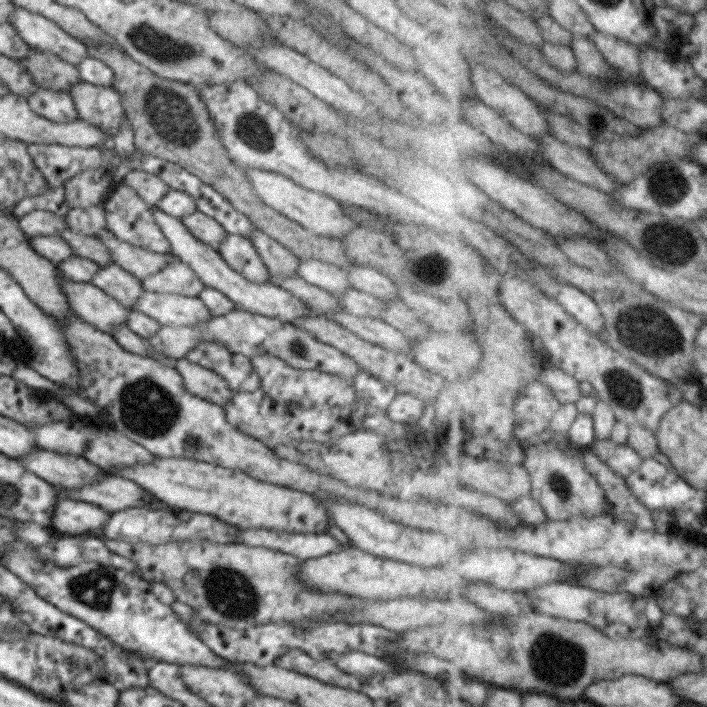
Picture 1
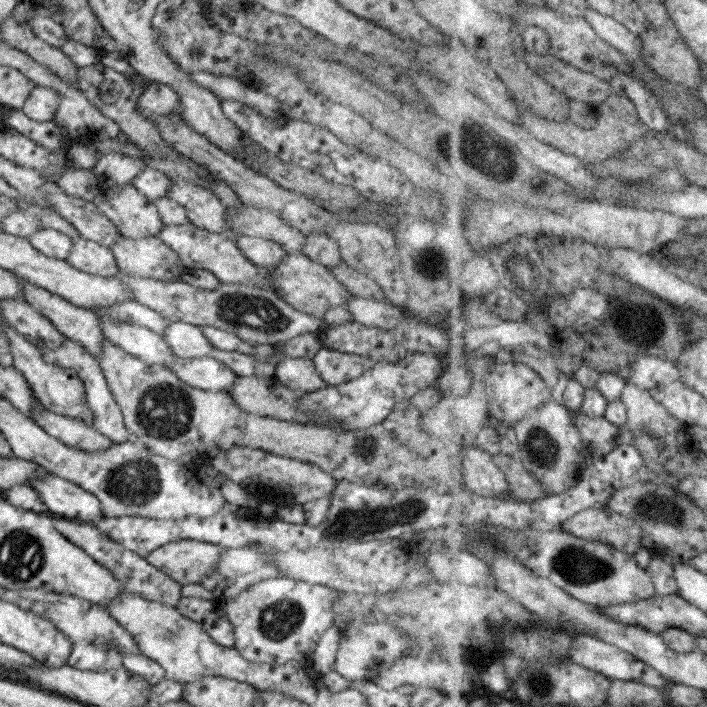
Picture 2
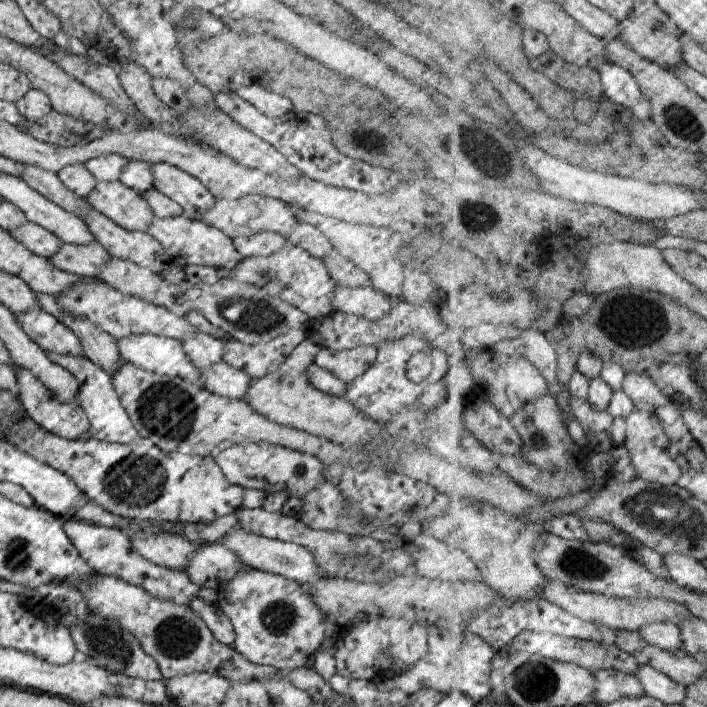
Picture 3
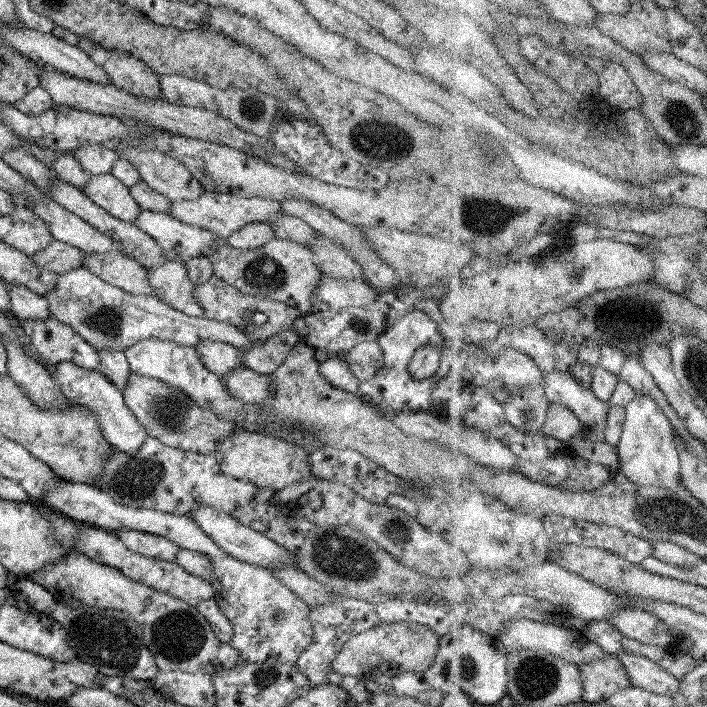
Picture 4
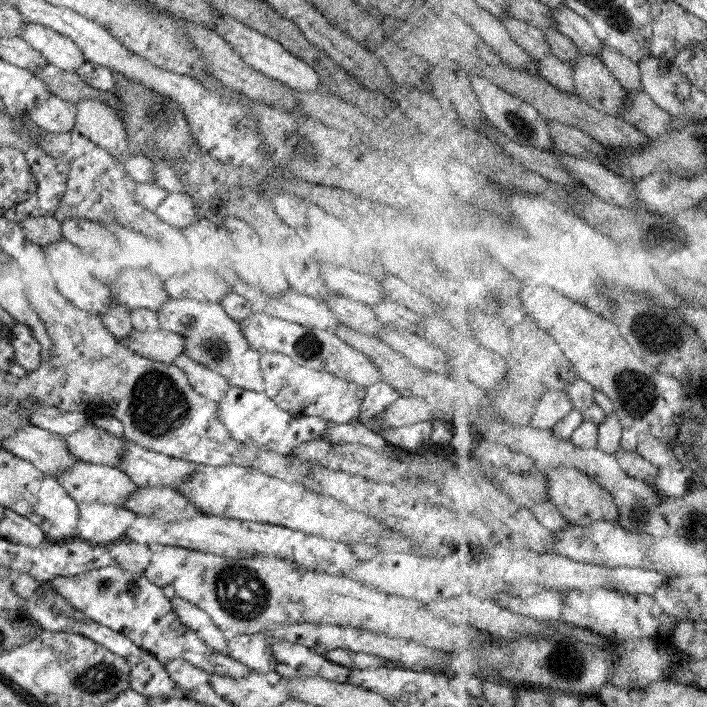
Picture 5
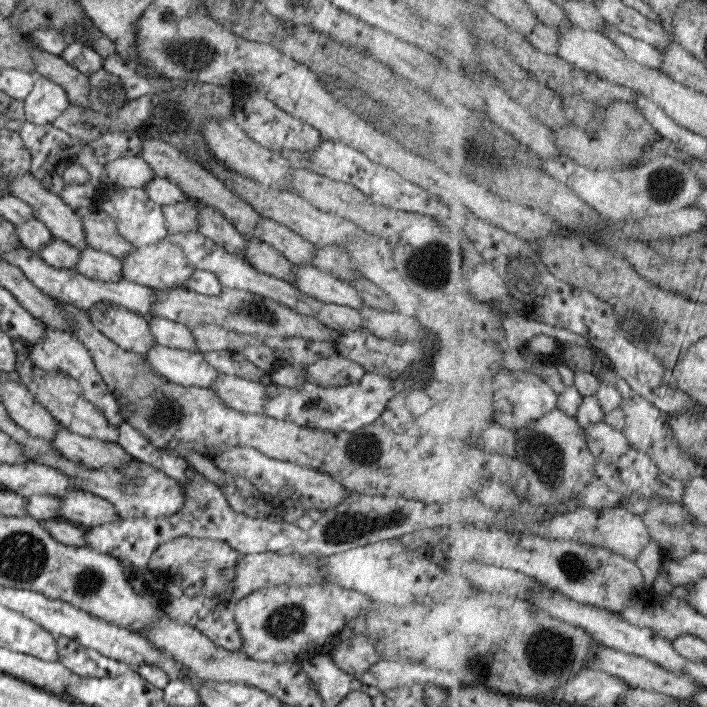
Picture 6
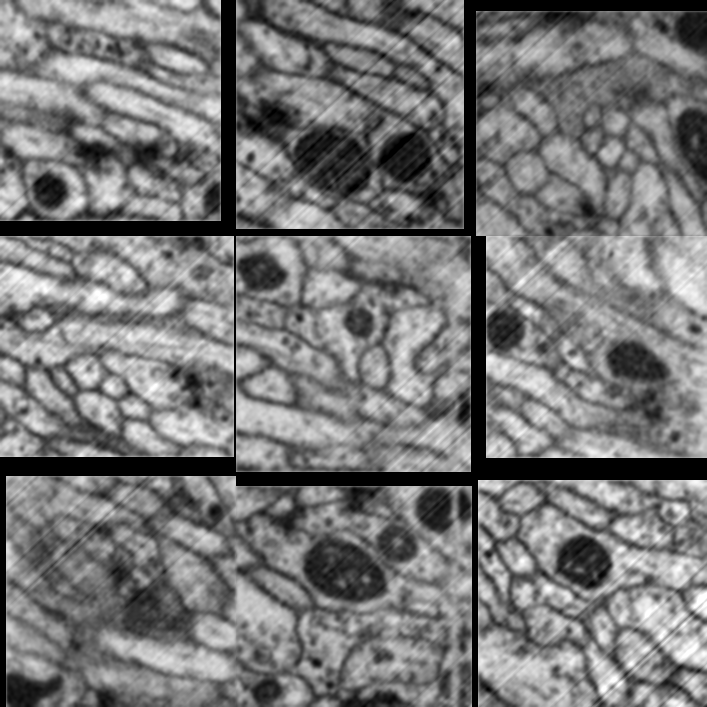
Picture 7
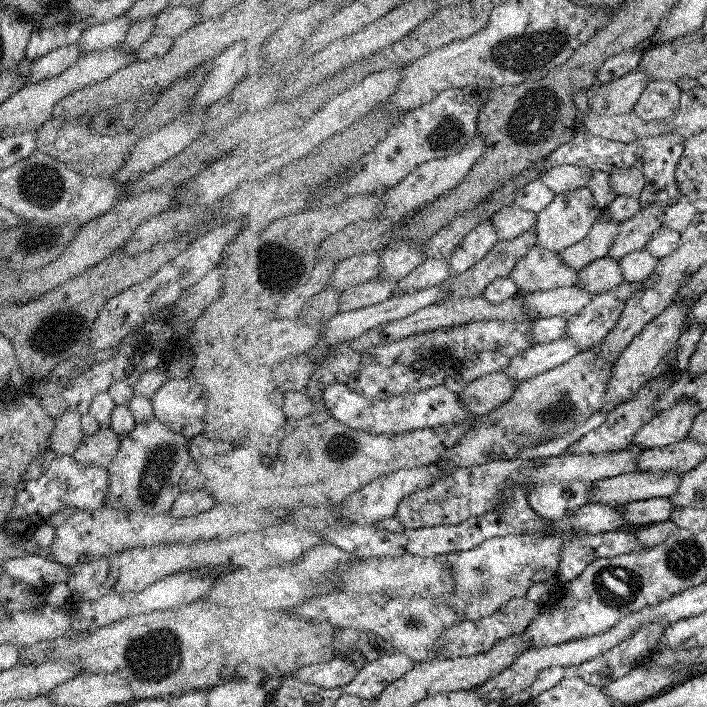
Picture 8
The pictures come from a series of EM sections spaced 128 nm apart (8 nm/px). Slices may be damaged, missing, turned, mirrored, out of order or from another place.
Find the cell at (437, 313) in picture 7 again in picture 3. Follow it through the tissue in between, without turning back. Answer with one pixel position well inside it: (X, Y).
(384, 391)

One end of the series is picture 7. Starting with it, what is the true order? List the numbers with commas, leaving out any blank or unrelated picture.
7, 4, 3, 2, 6, 8, 1, 5

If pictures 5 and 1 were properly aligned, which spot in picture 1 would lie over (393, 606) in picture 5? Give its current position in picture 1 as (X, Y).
(385, 606)

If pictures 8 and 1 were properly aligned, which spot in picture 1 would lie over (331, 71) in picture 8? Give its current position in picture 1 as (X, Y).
(375, 71)

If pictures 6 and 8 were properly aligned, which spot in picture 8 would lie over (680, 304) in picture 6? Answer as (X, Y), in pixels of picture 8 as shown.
(26, 304)

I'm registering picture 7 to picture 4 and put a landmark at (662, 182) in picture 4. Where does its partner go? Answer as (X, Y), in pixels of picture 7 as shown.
(196, 658)

